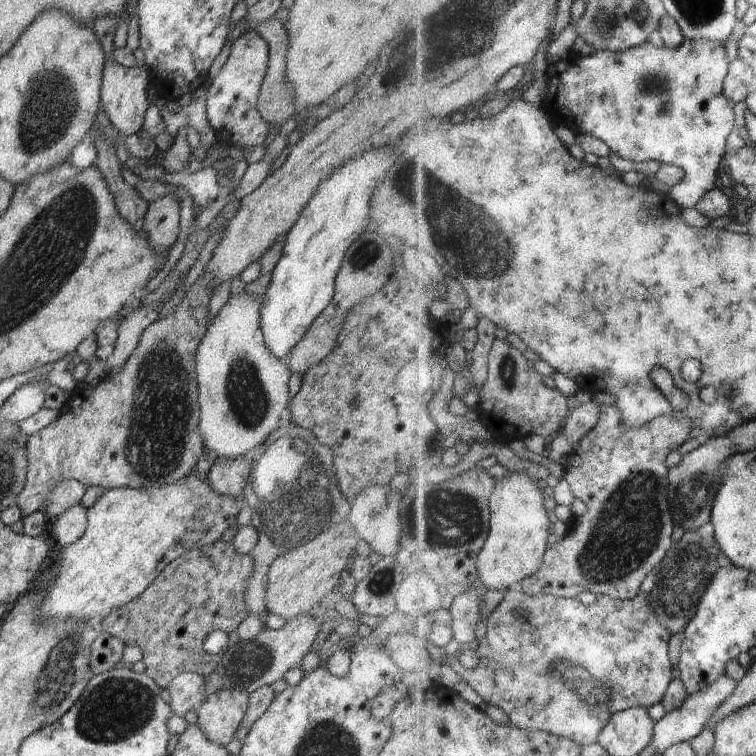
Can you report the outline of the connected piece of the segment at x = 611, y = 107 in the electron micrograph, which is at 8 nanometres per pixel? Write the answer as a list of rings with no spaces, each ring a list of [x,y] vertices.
[[[686,39],[678,48],[670,48],[666,44],[662,47],[655,46],[651,42],[642,44],[638,48],[633,48],[618,54],[618,52],[610,52],[610,50],[597,50],[597,52],[582,56],[582,60],[578,62],[576,55],[571,58],[564,58],[554,66],[548,66],[547,76],[552,76],[550,80],[550,88],[552,88],[552,96],[554,102],[558,104],[556,112],[560,118],[564,118],[564,122],[570,122],[572,126],[577,126],[580,131],[579,134],[594,134],[596,138],[603,140],[614,154],[626,159],[633,160],[634,162],[642,162],[644,160],[659,160],[661,164],[676,164],[680,165],[685,171],[683,179],[675,185],[671,190],[672,198],[682,208],[690,209],[696,208],[699,202],[716,187],[720,186],[720,177],[724,169],[726,152],[728,152],[729,139],[731,138],[732,131],[736,128],[736,114],[734,114],[734,102],[728,98],[725,92],[725,80],[728,73],[731,71],[732,60],[726,53],[726,46],[720,42],[708,42],[708,40],[690,40]]]

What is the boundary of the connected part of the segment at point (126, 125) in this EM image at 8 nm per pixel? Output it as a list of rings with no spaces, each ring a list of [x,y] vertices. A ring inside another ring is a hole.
[[[105,60],[102,72],[102,86],[100,86],[100,105],[108,120],[117,128],[121,136],[132,136],[142,129],[144,115],[152,101],[147,95],[150,85],[145,66],[126,67],[113,60]]]

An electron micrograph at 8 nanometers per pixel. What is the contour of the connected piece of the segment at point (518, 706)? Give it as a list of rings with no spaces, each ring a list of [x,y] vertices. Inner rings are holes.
[[[515,587],[505,591],[504,600],[489,616],[487,635],[480,642],[478,648],[481,661],[474,670],[464,668],[460,657],[452,649],[440,654],[436,664],[448,664],[450,669],[471,684],[488,704],[504,710],[514,725],[523,729],[545,730],[558,736],[571,738],[578,744],[590,745],[598,743],[608,720],[611,720],[612,716],[618,712],[636,707],[651,709],[664,702],[671,682],[675,679],[672,674],[672,660],[670,660],[670,640],[672,640],[672,632],[660,624],[654,608],[652,608],[652,604],[648,604],[646,596],[638,596],[634,600],[614,600],[610,596],[600,596],[600,600],[594,606],[586,606],[584,602],[580,602],[579,598],[568,600],[566,597],[559,597],[555,594],[532,594],[526,592],[522,587]]]

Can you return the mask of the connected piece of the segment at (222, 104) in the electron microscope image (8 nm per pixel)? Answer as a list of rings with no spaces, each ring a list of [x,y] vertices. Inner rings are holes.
[[[246,29],[240,32],[220,74],[208,84],[206,94],[206,116],[220,142],[230,142],[228,146],[242,149],[262,147],[267,143],[266,135],[270,126],[260,116],[257,102],[264,75],[268,70],[268,61],[269,48],[266,40],[255,30]]]

